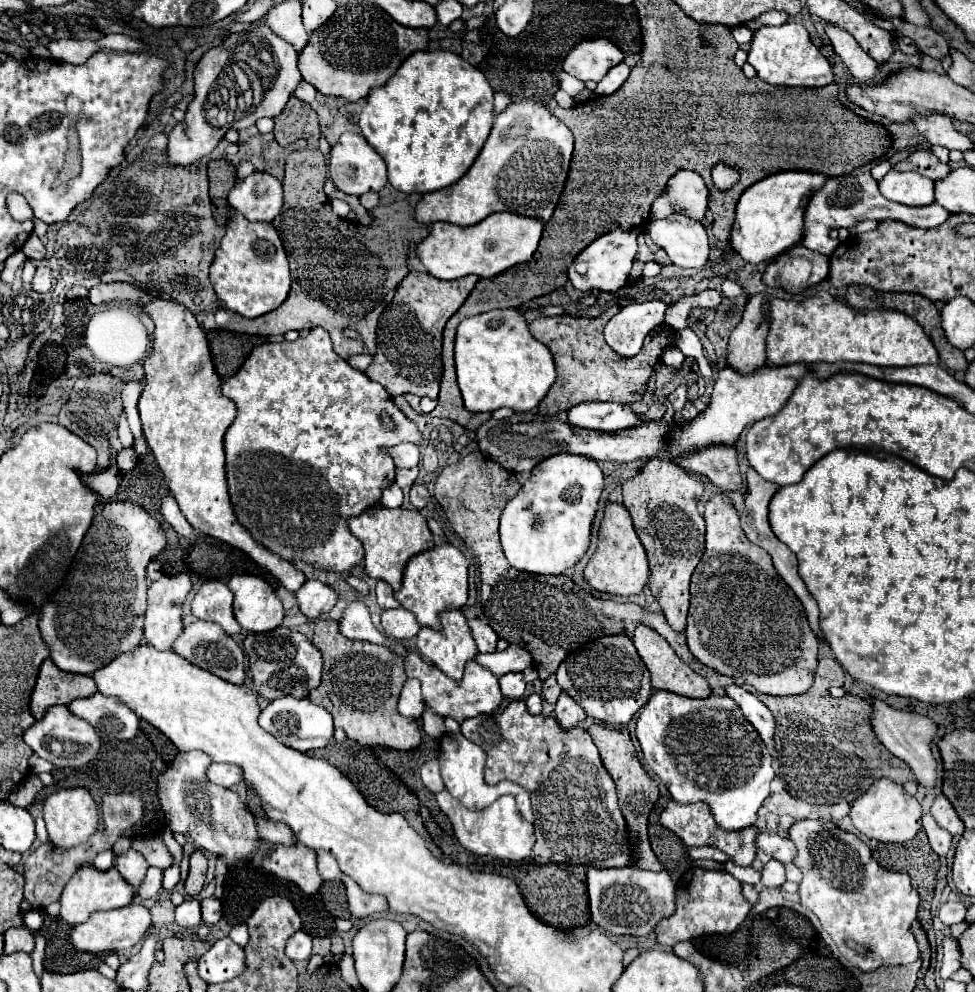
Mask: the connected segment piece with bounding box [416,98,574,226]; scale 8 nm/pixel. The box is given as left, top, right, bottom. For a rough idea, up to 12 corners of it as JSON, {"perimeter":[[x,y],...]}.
{"perimeter":[[542,100],[496,114],[478,158],[418,222],[548,222],[574,134]]}

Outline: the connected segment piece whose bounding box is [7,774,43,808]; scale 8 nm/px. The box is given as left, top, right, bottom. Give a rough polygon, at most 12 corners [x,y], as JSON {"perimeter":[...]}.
{"perimeter":[[31,774],[20,784],[17,794],[7,800],[26,808],[42,788],[38,776]]}

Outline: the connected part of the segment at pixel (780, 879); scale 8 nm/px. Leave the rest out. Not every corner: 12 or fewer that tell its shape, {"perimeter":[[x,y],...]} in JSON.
{"perimeter":[[770,860],[762,870],[760,888],[786,882],[784,864]]}

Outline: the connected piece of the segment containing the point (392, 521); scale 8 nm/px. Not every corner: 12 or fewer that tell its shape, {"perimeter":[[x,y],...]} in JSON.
{"perimeter":[[370,508],[348,520],[370,578],[402,586],[434,548],[418,510]]}

